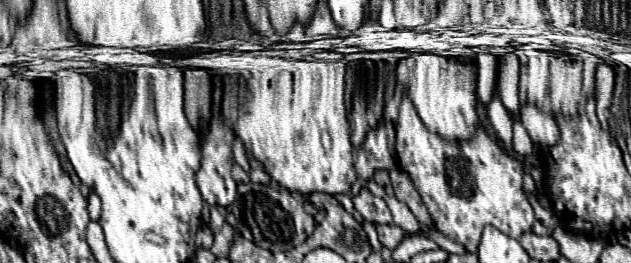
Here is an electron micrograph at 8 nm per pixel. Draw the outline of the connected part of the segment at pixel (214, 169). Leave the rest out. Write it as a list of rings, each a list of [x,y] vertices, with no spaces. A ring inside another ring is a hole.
[[[216,116],[202,142],[202,168],[196,172],[196,184],[210,206],[228,206],[237,196],[238,185],[231,175],[232,140],[232,130],[224,124],[222,116]]]

